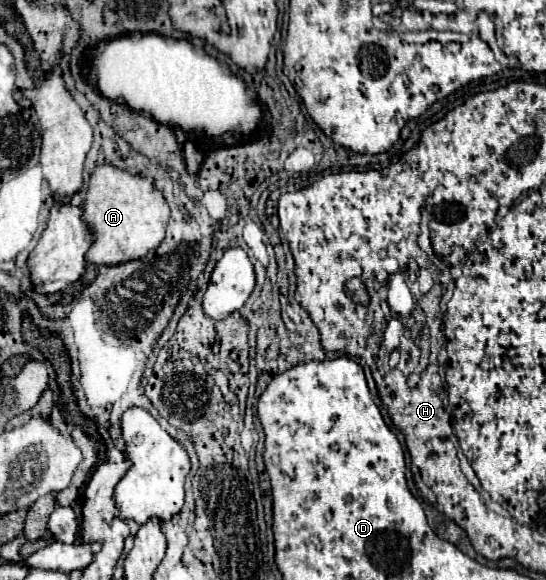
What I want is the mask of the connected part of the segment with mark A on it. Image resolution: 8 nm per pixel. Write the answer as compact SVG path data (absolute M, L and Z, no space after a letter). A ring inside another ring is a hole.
M100 165L92 171L82 209L82 219L92 231L92 247L88 249L86 261L94 265L118 265L154 251L162 243L170 219L170 207L164 195L148 179L112 165Z

